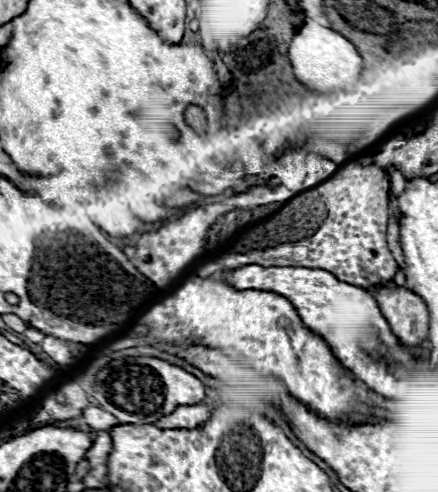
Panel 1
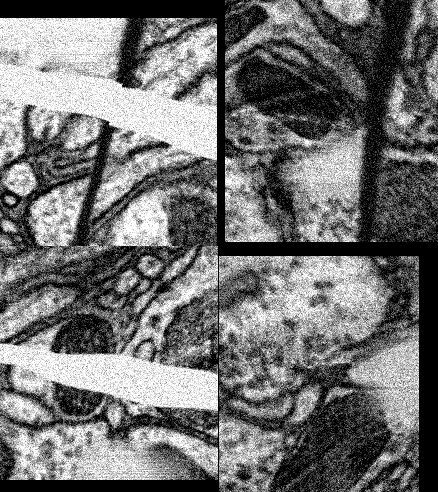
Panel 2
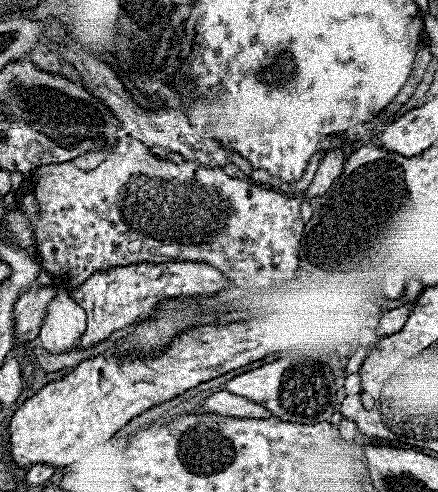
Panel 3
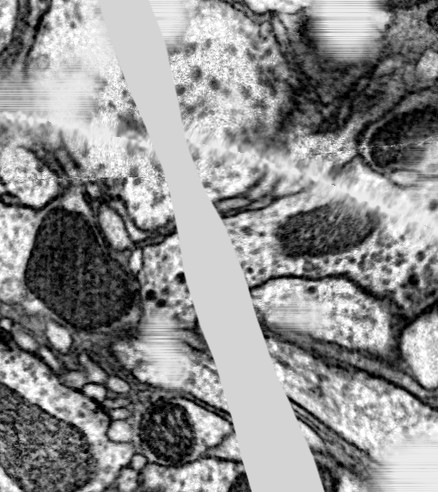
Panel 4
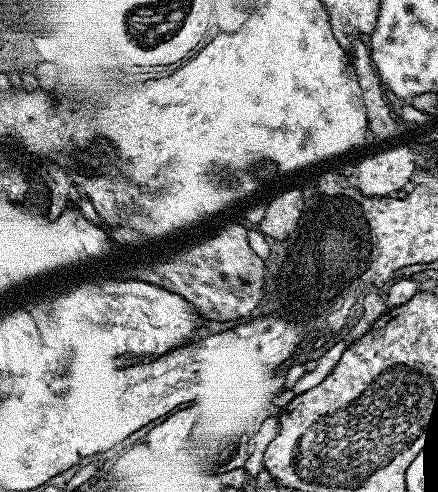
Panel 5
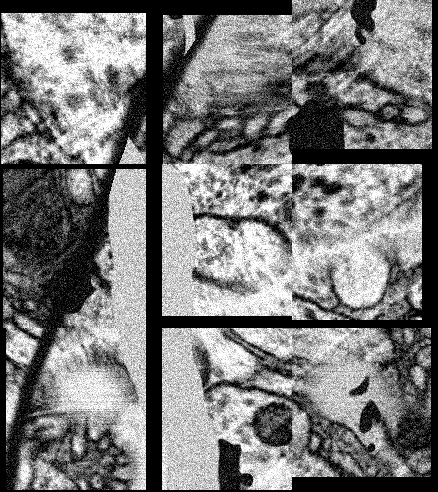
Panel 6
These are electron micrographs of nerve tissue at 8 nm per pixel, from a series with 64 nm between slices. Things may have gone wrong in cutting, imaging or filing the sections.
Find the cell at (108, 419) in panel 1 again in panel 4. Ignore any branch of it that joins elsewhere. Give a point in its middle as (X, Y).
(129, 479)

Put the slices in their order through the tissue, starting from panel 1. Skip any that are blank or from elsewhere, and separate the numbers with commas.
1, 2, 3, 4, 5, 6

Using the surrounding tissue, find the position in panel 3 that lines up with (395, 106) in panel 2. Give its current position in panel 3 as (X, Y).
(198, 127)

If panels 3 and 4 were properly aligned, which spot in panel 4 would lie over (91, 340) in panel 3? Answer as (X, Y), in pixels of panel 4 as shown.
(397, 368)

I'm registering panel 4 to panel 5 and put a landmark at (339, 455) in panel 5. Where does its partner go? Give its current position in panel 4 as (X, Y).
(53, 466)

